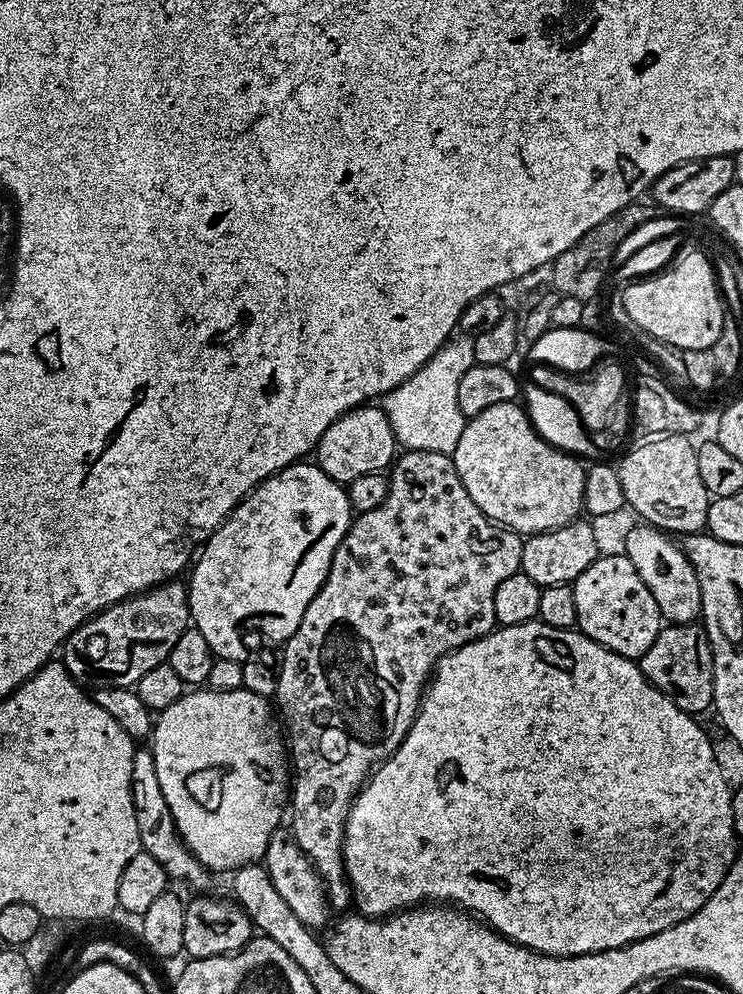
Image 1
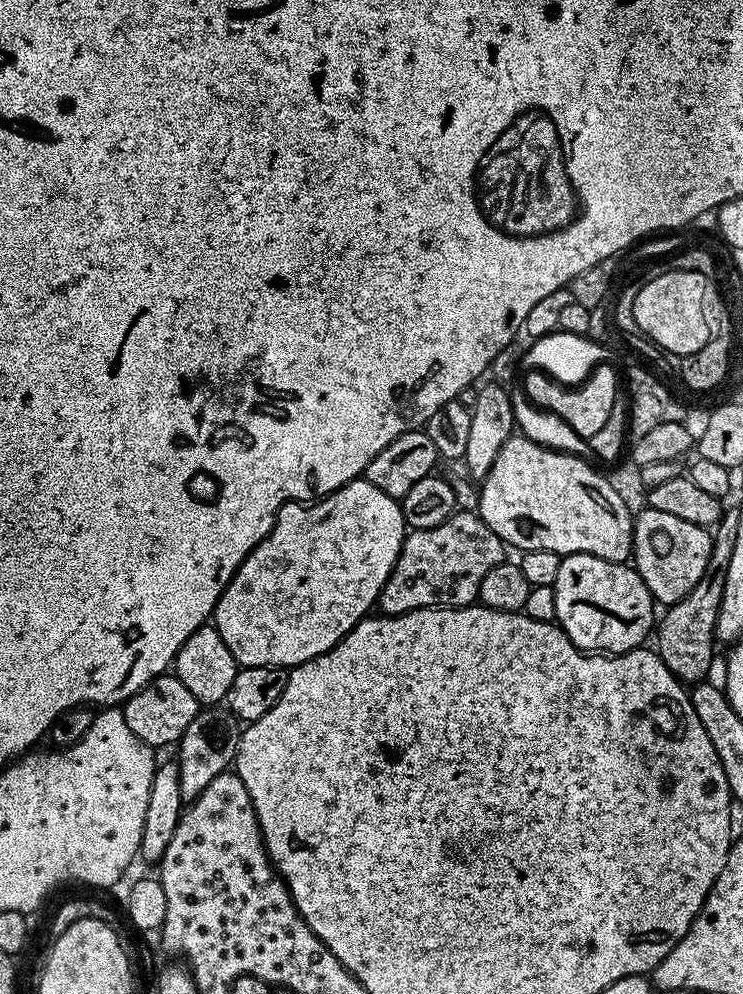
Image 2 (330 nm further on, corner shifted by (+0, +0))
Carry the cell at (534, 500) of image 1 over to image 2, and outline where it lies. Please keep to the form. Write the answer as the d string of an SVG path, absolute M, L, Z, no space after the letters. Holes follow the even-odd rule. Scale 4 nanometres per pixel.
M514 434L504 443L502 450L498 450L494 466L490 466L478 489L479 516L509 549L520 548L521 553L554 550L560 557L581 552L612 563L625 563L632 556L633 509L628 509L619 490L606 477L599 476L579 455L553 451L523 434Z

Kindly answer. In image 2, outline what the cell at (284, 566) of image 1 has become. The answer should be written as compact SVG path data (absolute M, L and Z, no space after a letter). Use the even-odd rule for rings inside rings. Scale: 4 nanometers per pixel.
M363 478L352 480L348 484L342 485L337 492L331 492L330 495L317 499L315 502L289 502L282 505L278 510L270 534L240 563L238 570L232 575L226 590L216 603L214 626L218 630L218 634L222 634L222 642L226 642L226 646L230 646L230 654L234 654L237 665L246 668L270 666L271 668L291 670L297 664L330 651L338 641L344 639L350 629L355 628L377 607L380 592L386 586L386 582L394 570L394 562L398 558L405 535L404 515L397 500L382 494L382 490L378 490L378 486L370 486L370 482Z

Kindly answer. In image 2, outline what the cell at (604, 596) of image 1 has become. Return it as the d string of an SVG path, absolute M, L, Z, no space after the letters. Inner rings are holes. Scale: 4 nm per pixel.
M572 552L561 557L558 578L553 584L555 590L556 620L574 642L576 648L583 652L597 652L605 655L620 655L641 647L651 635L656 624L654 607L656 601L649 588L636 572L635 567L627 563L612 563L608 559L600 559L594 555Z

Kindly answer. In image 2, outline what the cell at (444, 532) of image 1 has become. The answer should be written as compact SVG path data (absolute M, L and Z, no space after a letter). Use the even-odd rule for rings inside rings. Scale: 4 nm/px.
M457 511L442 526L430 526L430 530L411 529L405 535L394 570L380 592L378 608L385 616L401 616L419 608L466 608L477 603L482 578L494 570L494 566L505 563L506 545L504 541L486 526L486 522L476 512Z

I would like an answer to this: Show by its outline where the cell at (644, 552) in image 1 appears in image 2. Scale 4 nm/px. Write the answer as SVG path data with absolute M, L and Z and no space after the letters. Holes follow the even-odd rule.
M647 506L641 508L641 512L637 511L632 521L632 556L635 570L656 602L661 605L664 603L664 606L677 604L683 596L690 594L690 590L694 590L696 583L704 577L712 553L713 533L694 522L674 518L674 514L665 514L663 510L654 510Z

